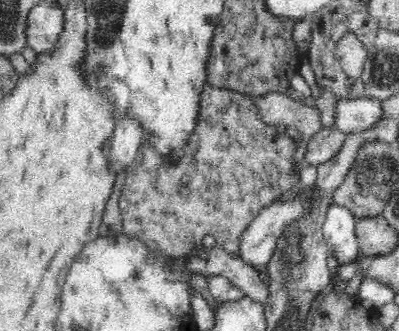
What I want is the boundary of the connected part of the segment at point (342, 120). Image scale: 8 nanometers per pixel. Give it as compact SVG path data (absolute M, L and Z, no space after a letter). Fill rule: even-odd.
M339 100L332 126L346 134L370 130L382 116L382 106L378 100Z

